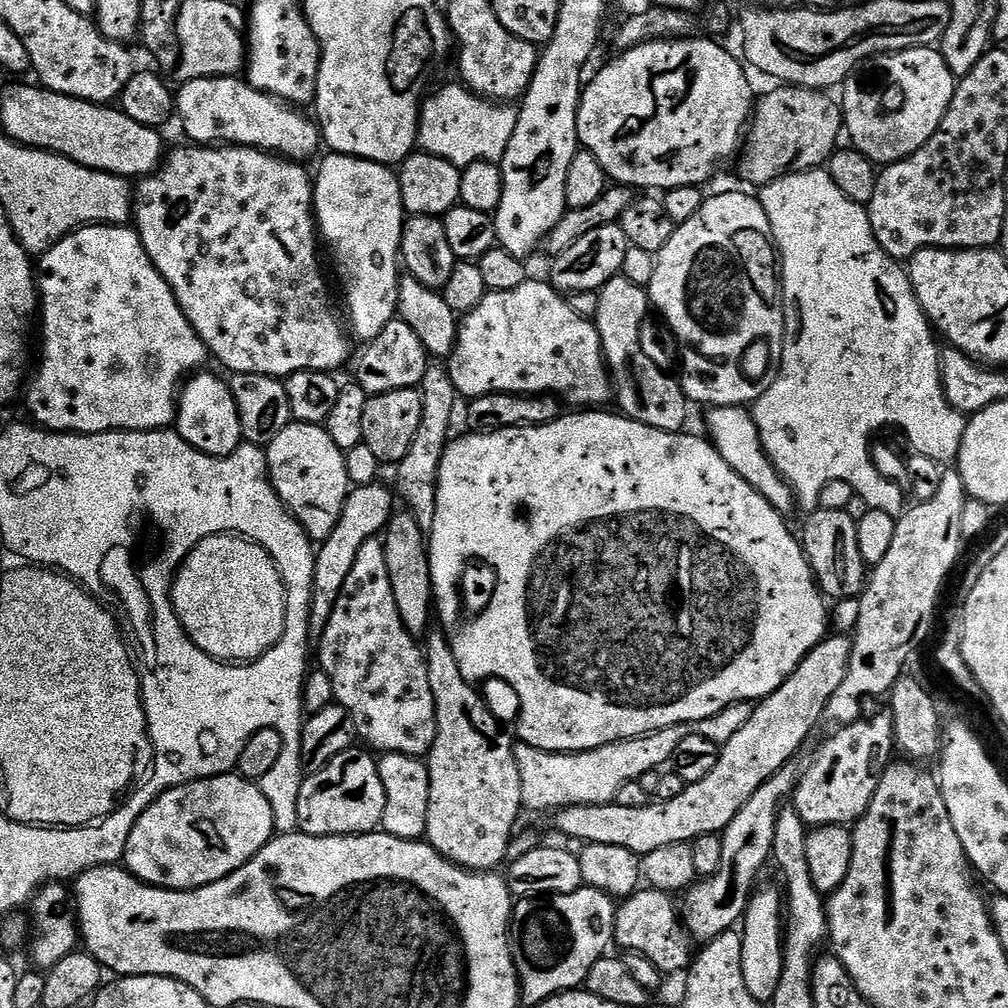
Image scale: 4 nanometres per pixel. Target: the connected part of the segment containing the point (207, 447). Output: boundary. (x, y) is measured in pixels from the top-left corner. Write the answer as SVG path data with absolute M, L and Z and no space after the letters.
M208 371L193 375L183 385L178 396L178 431L187 444L193 444L201 452L210 456L229 456L242 443L238 406L231 387Z

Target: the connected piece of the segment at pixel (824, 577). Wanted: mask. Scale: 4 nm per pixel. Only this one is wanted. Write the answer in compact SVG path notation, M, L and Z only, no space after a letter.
M817 508L815 512L803 517L804 556L812 567L821 592L825 597L836 600L848 600L859 597L866 583L866 565L860 549L860 528L857 520L847 510Z

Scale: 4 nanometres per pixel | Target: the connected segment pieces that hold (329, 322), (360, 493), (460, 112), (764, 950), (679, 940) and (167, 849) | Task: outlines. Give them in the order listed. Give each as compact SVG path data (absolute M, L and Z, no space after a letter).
M245 144L188 147L192 148L176 148L173 152L171 149L160 167L151 176L145 176L139 181L140 189L137 187L134 192L134 227L140 234L140 241L150 262L172 287L180 309L191 322L192 329L200 335L209 353L213 357L217 356L232 374L245 372L287 378L302 370L335 373L336 368L342 367L351 354L353 341L350 339L350 328L342 315L341 305L338 300L336 305L336 300L328 289L328 280L320 269L321 245L318 243L318 225L314 211L314 180L310 172L308 176L304 169L307 167L303 163L289 160L287 156L265 152L263 148L248 148Z
M380 483L362 484L349 491L342 506L342 514L334 526L334 534L330 534L330 538L326 538L316 548L314 590L310 606L310 637L313 641L320 641L326 630L326 622L330 622L330 614L334 614L334 602L338 602L338 594L342 594L342 586L346 586L346 577L354 567L358 550L362 550L362 546L368 540L377 539L388 527L388 521L394 515L393 489L391 487L388 489L386 485Z
M455 83L438 89L432 97L429 95L423 101L419 147L430 154L446 158L461 170L479 160L503 160L506 146L510 146L510 138L514 138L514 130L518 127L519 107L512 102L486 100L463 83Z
M757 887L748 897L748 908L742 917L742 978L746 982L746 990L765 1002L774 998L774 990L778 990L778 982L782 982L784 965L782 892L777 888Z
M649 886L644 890L633 892L617 907L615 943L621 944L621 949L650 958L650 962L654 962L661 973L683 973L694 959L694 948L691 948L693 945L682 923L681 909L677 901L676 904L672 901L674 899L669 893Z
M239 774L211 776L162 793L134 822L122 864L156 888L201 888L250 862L275 832L274 810L257 781Z

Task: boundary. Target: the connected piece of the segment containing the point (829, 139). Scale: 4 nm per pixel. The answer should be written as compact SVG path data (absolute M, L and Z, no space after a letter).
M776 86L761 100L759 97L750 117L750 139L739 157L741 178L763 186L791 172L819 169L837 151L836 139L842 136L841 105L828 96L814 88Z

